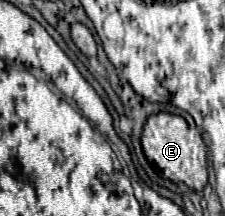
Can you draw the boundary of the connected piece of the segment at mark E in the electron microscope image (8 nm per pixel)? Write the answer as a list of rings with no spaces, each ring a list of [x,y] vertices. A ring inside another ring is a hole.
[[[168,112],[152,114],[144,124],[142,148],[150,164],[154,164],[160,174],[172,182],[184,182],[188,188],[202,192],[208,180],[208,164],[206,164],[206,146],[198,130],[192,130],[182,116],[174,116]]]

